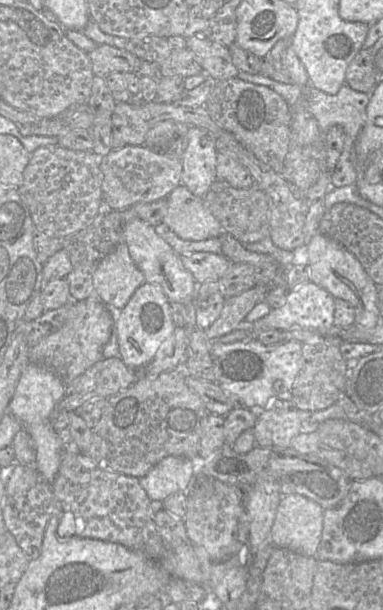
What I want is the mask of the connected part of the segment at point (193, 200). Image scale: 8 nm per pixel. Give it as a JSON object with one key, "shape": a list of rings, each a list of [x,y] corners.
{"shape":[[[184,185],[174,189],[166,202],[162,223],[182,239],[201,241],[224,233],[219,221],[205,206],[203,198],[192,194]]]}

